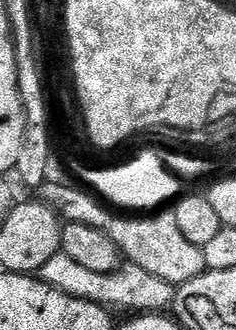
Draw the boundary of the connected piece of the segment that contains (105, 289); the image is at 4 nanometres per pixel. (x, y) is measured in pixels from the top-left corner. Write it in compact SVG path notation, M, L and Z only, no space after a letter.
M57 253L43 267L40 278L60 293L69 294L80 301L93 302L106 309L129 309L131 313L161 313L172 306L176 297L176 288L163 280L157 280L145 274L138 265L124 264L114 273L95 273L79 267L65 253Z

